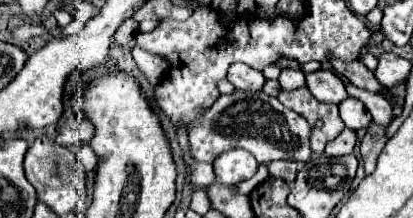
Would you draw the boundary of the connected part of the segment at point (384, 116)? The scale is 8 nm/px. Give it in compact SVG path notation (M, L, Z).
M348 83L346 89L350 97L356 97L366 105L366 109L372 113L372 119L378 125L388 125L392 121L392 105L380 93L370 93L370 91L352 87L352 83Z

